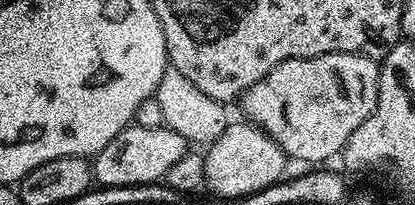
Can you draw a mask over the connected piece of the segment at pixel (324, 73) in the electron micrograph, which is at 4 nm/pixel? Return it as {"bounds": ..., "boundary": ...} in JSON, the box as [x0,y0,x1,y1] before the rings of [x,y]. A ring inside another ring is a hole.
{"bounds":[238,52,379,166],"boundary":[[[359,52],[284,60],[266,78],[246,89],[238,105],[251,123],[278,142],[285,156],[316,166],[319,160],[339,157],[350,134],[372,113],[378,98],[379,73],[379,63]]]}

